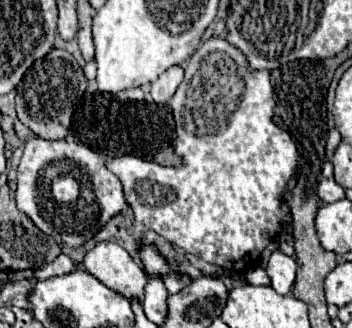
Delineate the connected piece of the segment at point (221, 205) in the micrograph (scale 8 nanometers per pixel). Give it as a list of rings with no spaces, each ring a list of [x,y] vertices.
[[[210,37],[204,41],[194,55],[188,57],[184,81],[170,99],[176,123],[174,151],[182,159],[182,165],[160,167],[154,161],[144,161],[134,155],[106,159],[106,167],[124,187],[126,201],[136,221],[186,253],[198,255],[228,271],[248,271],[256,267],[260,253],[282,231],[286,215],[280,209],[280,199],[298,165],[298,149],[292,137],[272,121],[274,103],[270,73],[266,69],[252,69],[246,55],[230,45],[226,37]]]

